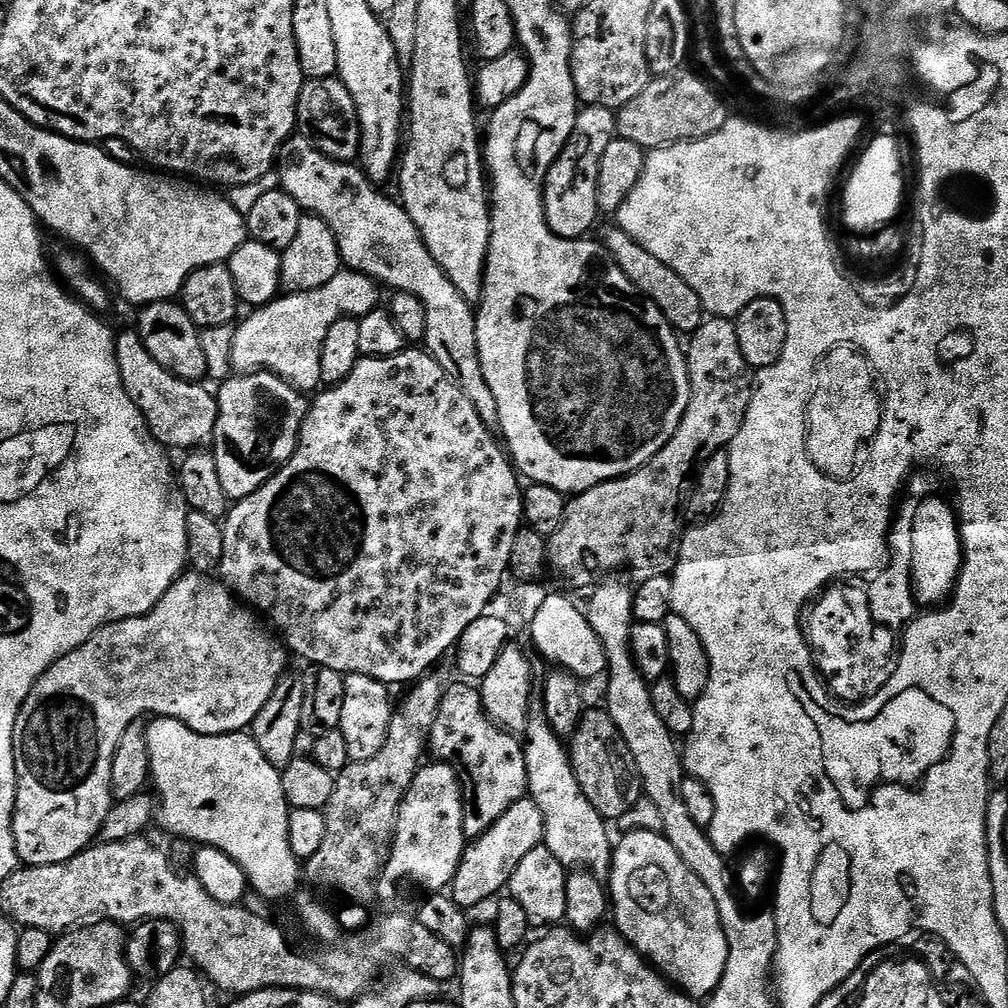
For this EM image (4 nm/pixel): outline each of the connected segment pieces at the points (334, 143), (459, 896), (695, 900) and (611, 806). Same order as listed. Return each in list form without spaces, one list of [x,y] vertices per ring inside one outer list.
[[[336,76],[321,80],[305,79],[302,94],[298,98],[296,127],[299,135],[305,136],[319,152],[326,154],[331,160],[352,162],[360,155],[360,123],[356,117],[354,98],[350,98],[350,90],[346,90],[346,86]]]
[[[531,798],[514,802],[498,822],[486,833],[471,841],[464,849],[464,856],[456,871],[456,878],[450,885],[450,895],[459,908],[473,910],[479,904],[487,902],[491,896],[499,897],[507,889],[518,862],[530,854],[530,850],[541,847],[544,843],[544,819],[542,810]]]
[[[628,832],[615,845],[610,873],[610,916],[616,919],[615,931],[628,939],[632,947],[663,974],[681,992],[693,998],[707,998],[722,982],[728,957],[726,934],[718,914],[718,906],[706,886],[678,858],[678,850],[670,846],[663,834]]]
[[[589,707],[580,719],[578,730],[570,738],[570,755],[572,769],[582,786],[582,794],[590,798],[590,806],[598,810],[605,821],[620,820],[644,796],[644,787],[638,774],[638,766],[634,762],[634,754],[630,754],[630,746],[626,746],[626,738],[614,726],[614,718],[603,707]]]

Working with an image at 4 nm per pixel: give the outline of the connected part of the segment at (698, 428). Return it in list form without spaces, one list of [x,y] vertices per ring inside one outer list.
[[[728,318],[705,319],[702,327],[691,333],[689,340],[692,341],[689,344],[687,341],[686,355],[692,397],[670,442],[666,442],[666,446],[662,446],[662,450],[658,450],[658,454],[654,454],[650,462],[630,475],[607,480],[590,490],[573,495],[568,500],[562,526],[547,541],[547,563],[551,567],[553,564],[564,575],[565,582],[576,588],[591,589],[594,582],[620,574],[623,568],[629,568],[640,580],[671,576],[680,557],[682,527],[680,528],[679,516],[682,516],[682,509],[686,504],[686,489],[693,483],[700,467],[714,453],[727,449],[746,418],[754,387],[754,370],[748,365],[746,358],[742,358],[735,323]]]

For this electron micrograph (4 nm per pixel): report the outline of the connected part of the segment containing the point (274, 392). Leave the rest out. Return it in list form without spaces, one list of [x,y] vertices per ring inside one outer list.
[[[245,372],[233,374],[219,385],[218,422],[214,437],[214,451],[218,462],[218,475],[226,489],[229,501],[239,502],[254,494],[264,483],[279,470],[282,465],[300,447],[300,431],[310,407],[310,400],[305,393],[296,389],[282,377],[273,372]]]

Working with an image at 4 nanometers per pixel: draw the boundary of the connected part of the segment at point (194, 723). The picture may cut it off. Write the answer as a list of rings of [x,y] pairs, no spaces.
[[[191,570],[185,571],[173,582],[170,590],[166,590],[166,594],[158,602],[158,606],[154,606],[154,610],[141,616],[102,626],[89,640],[82,642],[78,650],[70,650],[70,654],[58,658],[58,662],[54,662],[54,666],[50,666],[50,670],[46,670],[46,674],[42,674],[42,678],[34,682],[30,690],[30,698],[26,698],[18,714],[18,722],[14,726],[14,758],[18,774],[18,794],[14,806],[12,829],[21,865],[50,866],[58,862],[66,862],[84,851],[99,837],[100,827],[106,822],[106,814],[110,814],[114,803],[110,790],[114,750],[118,750],[118,742],[122,734],[126,734],[126,726],[130,726],[135,720],[147,717],[146,714],[149,712],[149,717],[152,718],[170,716],[180,720],[191,732],[197,732],[203,736],[224,736],[228,732],[251,729],[254,718],[258,718],[258,710],[266,706],[270,694],[274,694],[274,686],[278,686],[278,682],[285,676],[287,668],[284,667],[287,666],[288,660],[290,661],[290,656],[285,645],[265,627],[261,617],[255,611],[245,607],[219,579]]]

